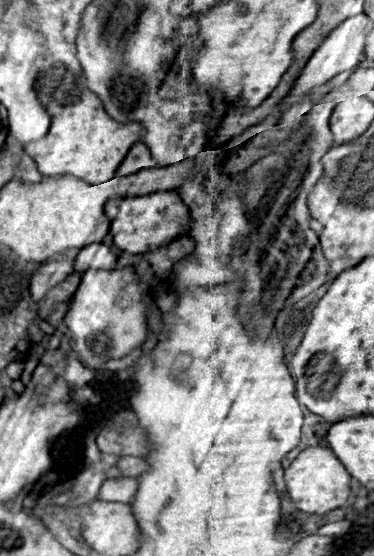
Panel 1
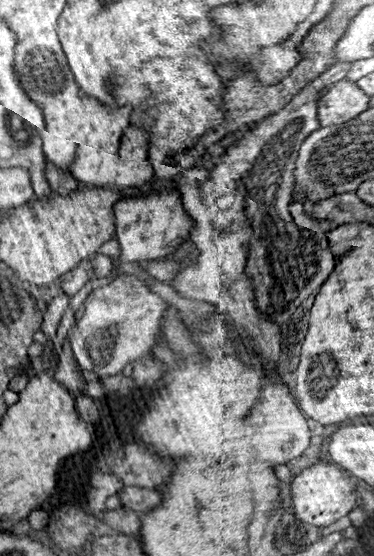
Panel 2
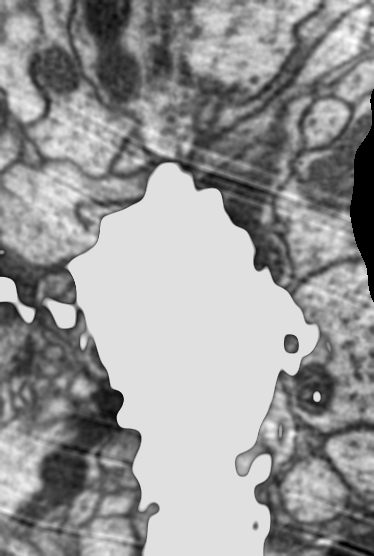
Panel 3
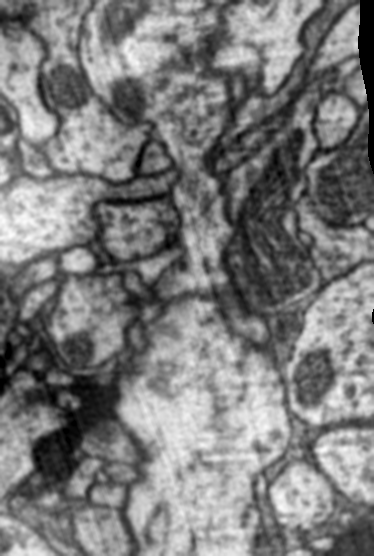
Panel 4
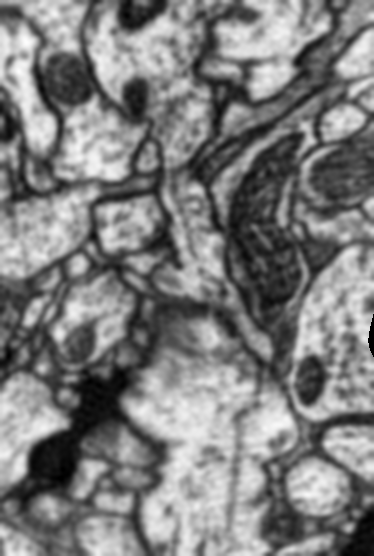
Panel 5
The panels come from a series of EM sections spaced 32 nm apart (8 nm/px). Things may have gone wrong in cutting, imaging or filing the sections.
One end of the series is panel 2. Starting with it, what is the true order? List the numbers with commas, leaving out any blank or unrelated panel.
2, 5, 4, 1, 3

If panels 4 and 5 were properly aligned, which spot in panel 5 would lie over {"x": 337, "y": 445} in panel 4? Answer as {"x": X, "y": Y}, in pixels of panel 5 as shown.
{"x": 342, "y": 438}

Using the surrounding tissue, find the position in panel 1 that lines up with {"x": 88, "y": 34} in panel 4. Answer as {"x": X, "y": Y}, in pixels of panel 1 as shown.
{"x": 87, "y": 29}

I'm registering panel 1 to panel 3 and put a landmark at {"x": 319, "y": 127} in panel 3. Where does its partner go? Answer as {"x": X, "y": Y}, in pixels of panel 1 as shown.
{"x": 345, "y": 125}

